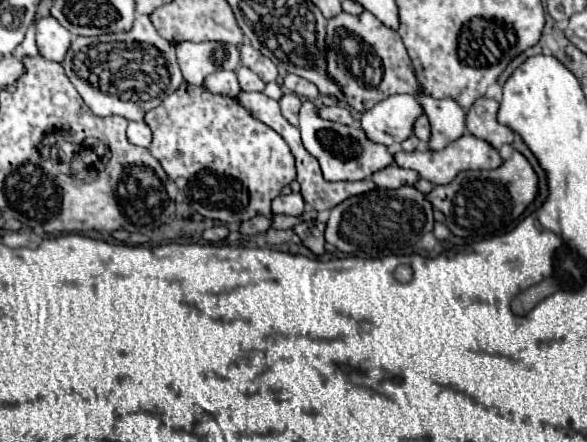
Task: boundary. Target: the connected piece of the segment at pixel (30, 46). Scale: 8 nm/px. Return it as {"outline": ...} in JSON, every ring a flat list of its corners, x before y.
{"outline":[[34,24,28,28,26,36,24,36,24,42,22,42,22,48,24,48,24,54,38,54,38,48,36,48,36,42,34,42]]}

